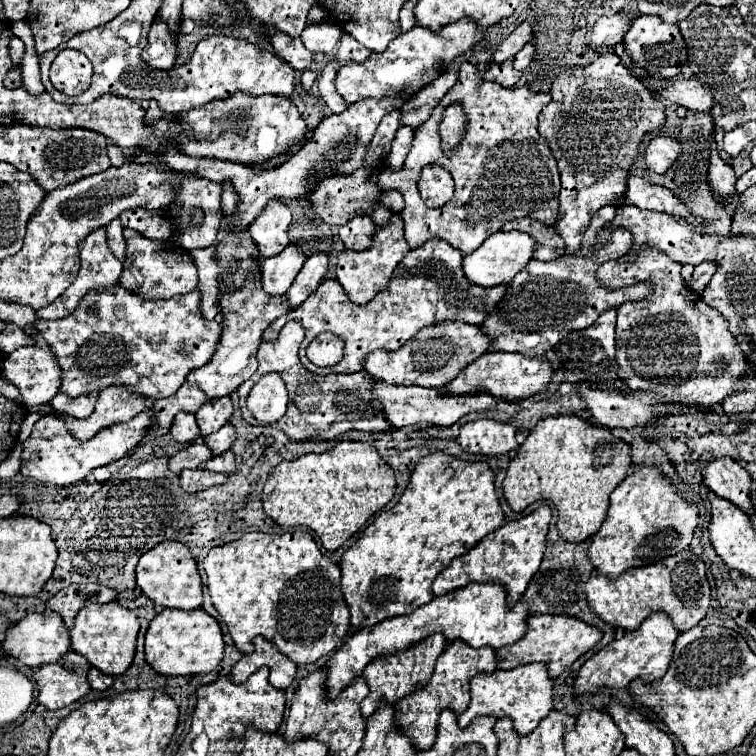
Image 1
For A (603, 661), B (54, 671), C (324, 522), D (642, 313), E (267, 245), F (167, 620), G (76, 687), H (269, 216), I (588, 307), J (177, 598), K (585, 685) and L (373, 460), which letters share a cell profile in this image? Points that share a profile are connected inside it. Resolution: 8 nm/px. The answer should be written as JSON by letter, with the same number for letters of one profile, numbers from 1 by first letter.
{"A":1,"B":2,"C":3,"D":4,"E":5,"F":6,"G":2,"H":5,"I":7,"J":8,"K":1,"L":3}

